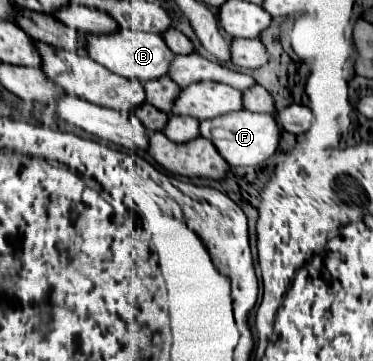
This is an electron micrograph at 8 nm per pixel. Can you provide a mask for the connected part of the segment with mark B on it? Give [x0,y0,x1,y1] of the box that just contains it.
[82,29,174,81]

